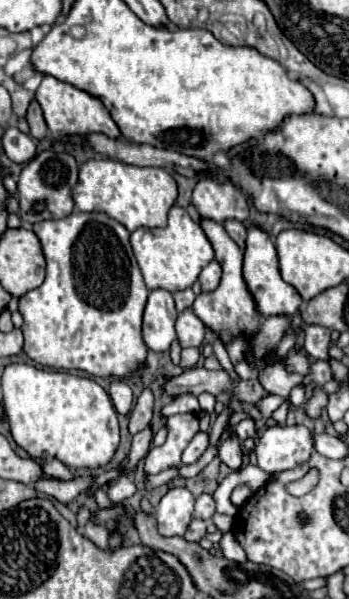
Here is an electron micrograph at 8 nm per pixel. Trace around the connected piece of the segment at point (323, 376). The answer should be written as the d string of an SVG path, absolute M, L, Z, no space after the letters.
M317 361L315 365L311 365L311 371L309 375L305 377L305 383L317 383L317 385L325 385L327 381L333 379L333 371L331 371L331 365L327 361Z

